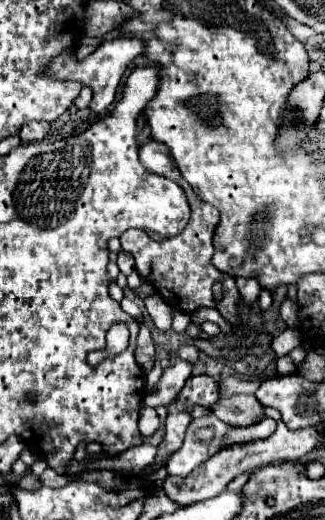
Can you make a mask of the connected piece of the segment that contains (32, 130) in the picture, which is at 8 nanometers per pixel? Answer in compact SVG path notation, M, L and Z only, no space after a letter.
M32 121L26 127L22 127L20 139L24 143L28 143L28 141L40 141L40 139L44 139L44 135L48 131L50 131L50 123L46 123L46 121Z

